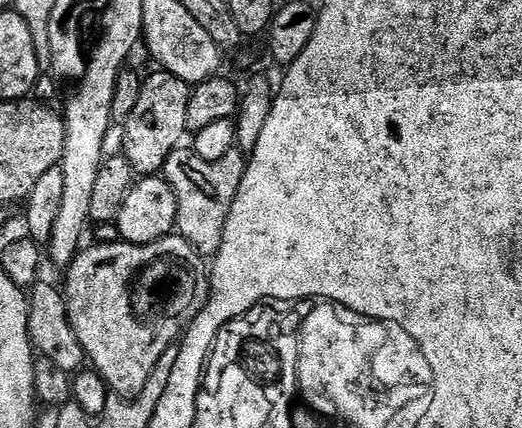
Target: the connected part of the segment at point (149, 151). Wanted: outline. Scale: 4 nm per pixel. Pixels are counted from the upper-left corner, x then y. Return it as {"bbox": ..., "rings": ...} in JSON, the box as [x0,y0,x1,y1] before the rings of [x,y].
{"bbox":[121,71,191,175],"rings":[[[166,71],[158,72],[146,79],[125,121],[125,138],[121,141],[121,149],[137,175],[160,174],[178,152],[177,144],[187,136],[187,103],[191,85]]]}

